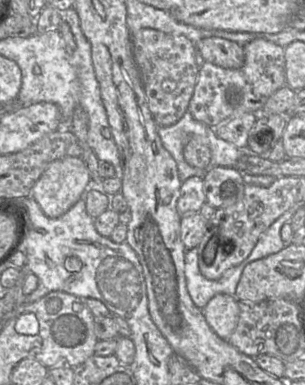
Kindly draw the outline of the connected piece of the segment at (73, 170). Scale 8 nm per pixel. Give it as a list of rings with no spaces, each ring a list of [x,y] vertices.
[[[82,157],[51,162],[30,192],[49,218],[65,214],[91,186],[91,174]]]

